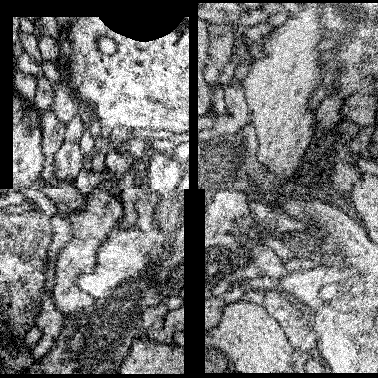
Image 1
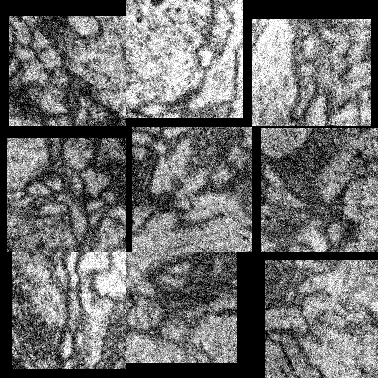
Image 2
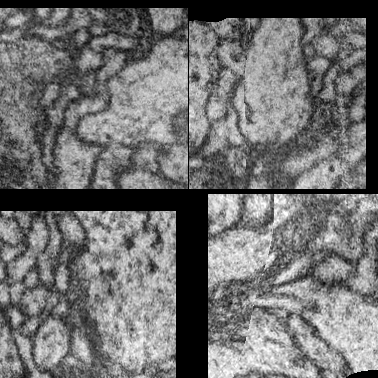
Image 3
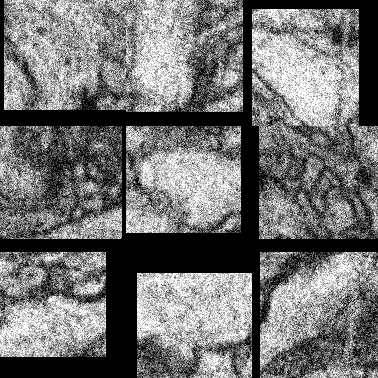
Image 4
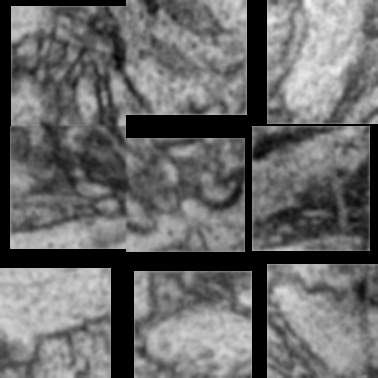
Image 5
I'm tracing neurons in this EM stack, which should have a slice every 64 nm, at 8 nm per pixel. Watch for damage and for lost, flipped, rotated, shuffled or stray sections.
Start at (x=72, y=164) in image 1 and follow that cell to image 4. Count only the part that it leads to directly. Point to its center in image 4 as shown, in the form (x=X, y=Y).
(x=340, y=219)

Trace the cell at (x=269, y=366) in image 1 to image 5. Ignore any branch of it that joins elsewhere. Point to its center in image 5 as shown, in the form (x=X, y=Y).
(x=217, y=337)

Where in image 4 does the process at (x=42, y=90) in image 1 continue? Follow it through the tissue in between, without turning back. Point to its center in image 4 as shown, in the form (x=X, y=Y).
(x=329, y=180)

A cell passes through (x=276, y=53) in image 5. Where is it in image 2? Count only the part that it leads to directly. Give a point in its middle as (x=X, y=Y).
(x=133, y=50)

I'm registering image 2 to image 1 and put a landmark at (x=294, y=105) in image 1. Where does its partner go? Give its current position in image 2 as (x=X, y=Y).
(x=269, y=114)

